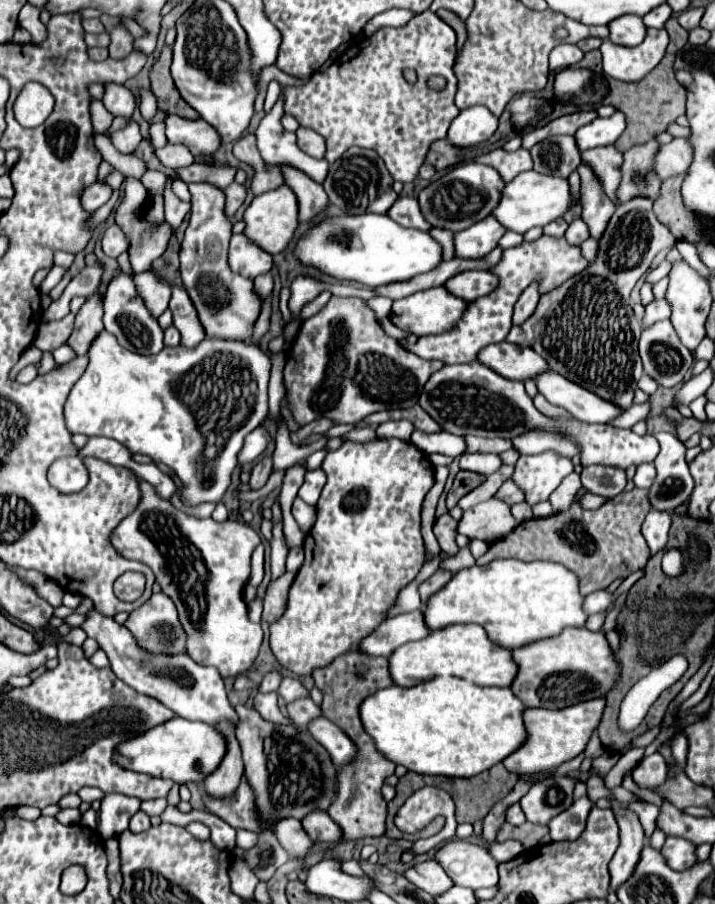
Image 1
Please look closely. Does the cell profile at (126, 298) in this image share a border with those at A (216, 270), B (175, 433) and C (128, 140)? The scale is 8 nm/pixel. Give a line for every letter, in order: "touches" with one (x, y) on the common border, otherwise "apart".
A: apart
B: touches (127, 348)
C: apart

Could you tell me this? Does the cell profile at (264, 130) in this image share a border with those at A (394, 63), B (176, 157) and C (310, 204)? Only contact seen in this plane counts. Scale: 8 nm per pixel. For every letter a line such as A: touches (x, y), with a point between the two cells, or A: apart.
A: touches (282, 105)
B: apart
C: touches (300, 170)

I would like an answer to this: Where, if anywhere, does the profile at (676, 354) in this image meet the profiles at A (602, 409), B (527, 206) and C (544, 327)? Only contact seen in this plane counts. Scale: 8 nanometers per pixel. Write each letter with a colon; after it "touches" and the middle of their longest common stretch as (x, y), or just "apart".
A: apart
B: apart
C: touches (638, 352)

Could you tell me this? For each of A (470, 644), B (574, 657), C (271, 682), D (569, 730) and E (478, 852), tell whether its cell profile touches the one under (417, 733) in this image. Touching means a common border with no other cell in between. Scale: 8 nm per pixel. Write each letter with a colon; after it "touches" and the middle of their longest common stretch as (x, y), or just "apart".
A: touches (450, 676)
B: touches (516, 697)
C: apart
D: touches (525, 738)
E: apart

